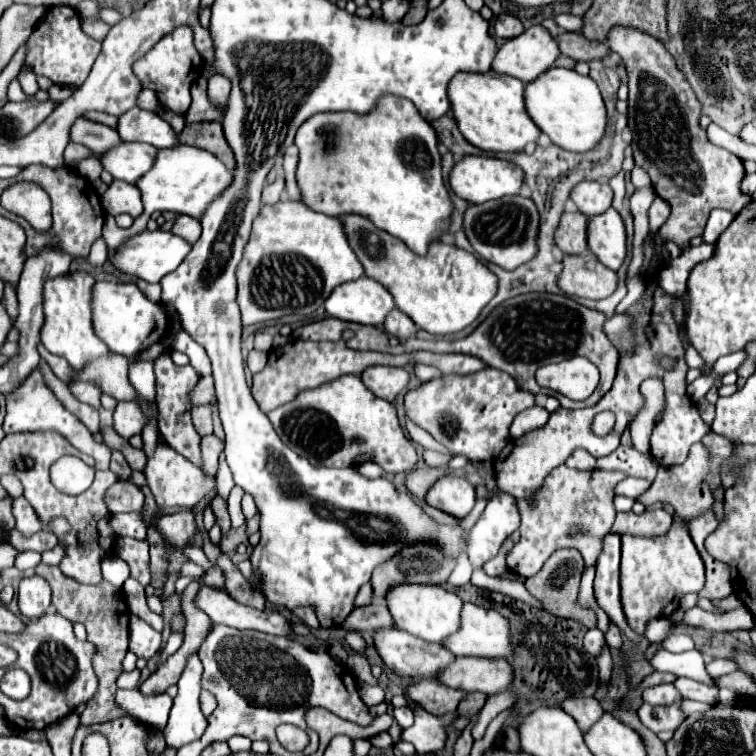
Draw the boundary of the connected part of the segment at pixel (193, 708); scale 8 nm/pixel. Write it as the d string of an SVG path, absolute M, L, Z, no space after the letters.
M194 654L188 660L188 668L184 670L178 682L178 696L174 698L174 706L170 710L168 724L164 728L166 744L172 748L180 748L188 742L194 742L204 734L206 716L200 710L200 692L202 692L202 664Z

